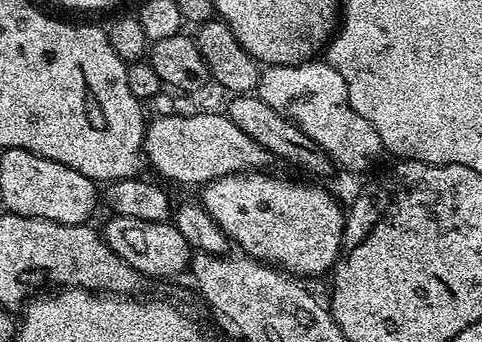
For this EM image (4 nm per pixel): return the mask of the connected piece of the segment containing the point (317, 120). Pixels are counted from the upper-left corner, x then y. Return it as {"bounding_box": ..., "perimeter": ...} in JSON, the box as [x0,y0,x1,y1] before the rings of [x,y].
{"bounding_box":[255,58,384,172],"perimeter":[[[314,58],[297,65],[266,65],[259,73],[255,95],[297,124],[338,167],[361,172],[384,153],[383,141],[373,124],[348,104],[345,78],[324,59]]]}

